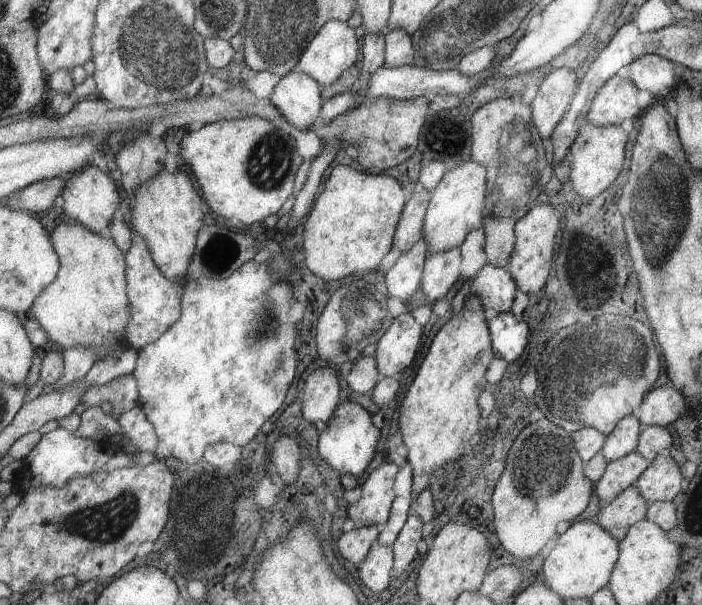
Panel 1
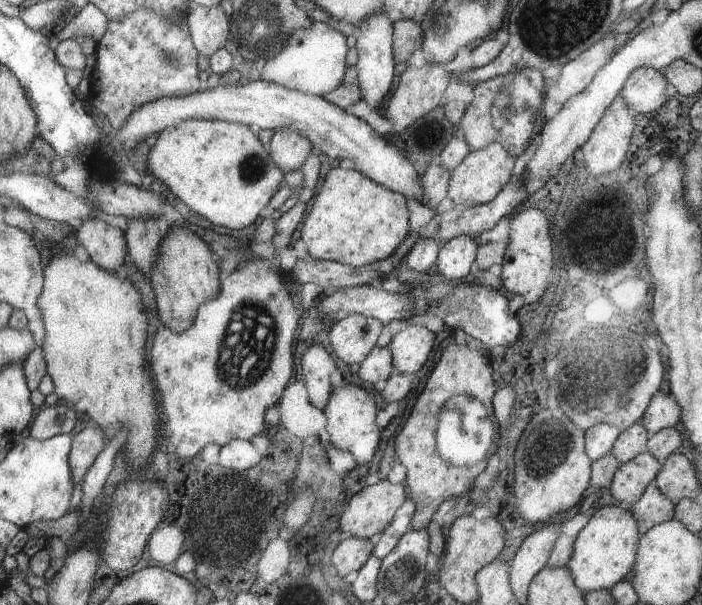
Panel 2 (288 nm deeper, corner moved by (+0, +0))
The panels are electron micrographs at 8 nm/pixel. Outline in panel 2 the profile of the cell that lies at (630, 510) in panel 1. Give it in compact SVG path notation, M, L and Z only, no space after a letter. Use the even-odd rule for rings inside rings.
M649 484L641 494L641 498L629 508L633 518L637 520L637 530L641 536L647 534L653 526L673 520L673 510L675 502L665 498L661 490L657 490L657 486L653 484Z

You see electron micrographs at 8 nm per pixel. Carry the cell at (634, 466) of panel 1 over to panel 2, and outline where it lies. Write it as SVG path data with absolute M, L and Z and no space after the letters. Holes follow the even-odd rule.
M649 452L637 454L629 462L619 464L619 468L607 488L611 490L611 496L617 502L625 500L629 504L635 504L641 498L641 494L645 492L645 488L661 472L661 466L663 464L657 458L653 458L653 454L649 454Z

